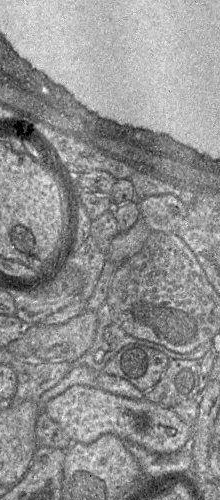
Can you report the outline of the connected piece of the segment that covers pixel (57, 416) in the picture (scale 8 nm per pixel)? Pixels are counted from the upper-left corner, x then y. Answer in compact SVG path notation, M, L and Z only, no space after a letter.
M73 385L49 400L43 411L68 435L71 443L90 444L104 434L132 441L148 451L167 454L189 445L193 426L183 422L172 408L146 399L129 399L97 387Z

